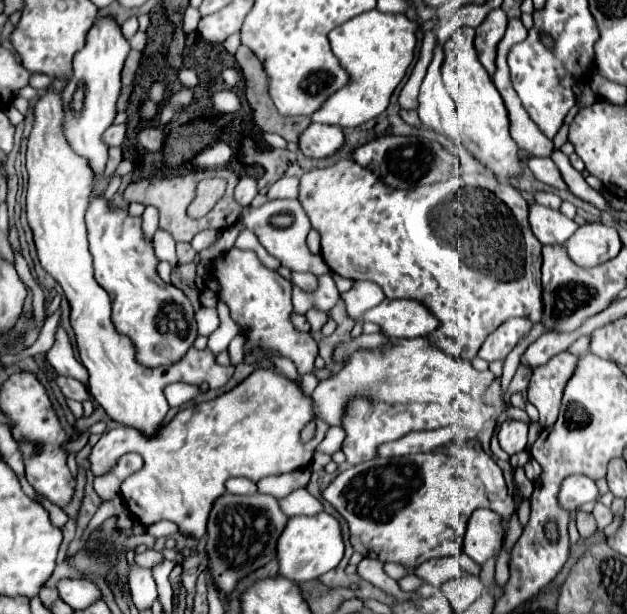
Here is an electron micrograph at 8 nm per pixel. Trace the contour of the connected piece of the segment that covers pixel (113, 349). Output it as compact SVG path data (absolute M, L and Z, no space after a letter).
M54 80L54 84L48 88L48 94L42 96L36 106L34 106L34 128L28 136L28 152L26 152L26 168L28 168L28 192L26 192L26 204L28 204L28 224L34 232L34 242L36 242L36 252L42 268L64 288L64 294L70 302L70 324L76 334L76 344L80 346L80 360L90 372L90 392L96 398L96 402L106 410L106 414L122 424L128 424L132 428L142 428L146 434L154 434L170 409L165 396L162 396L162 386L170 382L190 382L190 384L202 384L208 382L210 388L220 388L224 386L230 376L234 374L234 366L220 366L216 362L216 356L206 348L206 350L196 350L190 348L176 364L170 366L156 366L156 368L146 368L138 364L136 360L136 350L134 344L130 342L128 336L118 334L110 320L112 304L108 292L96 282L94 278L94 264L92 264L92 254L88 248L88 230L84 222L86 206L90 200L90 192L94 186L94 174L90 174L90 168L86 166L86 160L70 148L62 134L62 102L60 102L60 88L66 82Z

